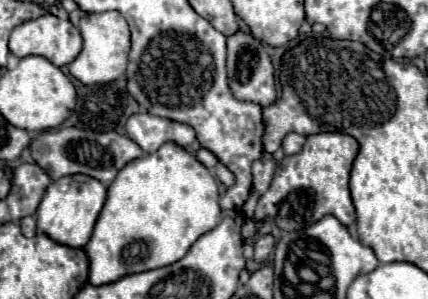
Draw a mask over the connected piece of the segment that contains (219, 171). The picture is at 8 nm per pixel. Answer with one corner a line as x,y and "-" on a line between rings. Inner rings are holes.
216,164
214,166
214,176
224,184
224,186
232,186
234,184
234,174
224,166
224,164

